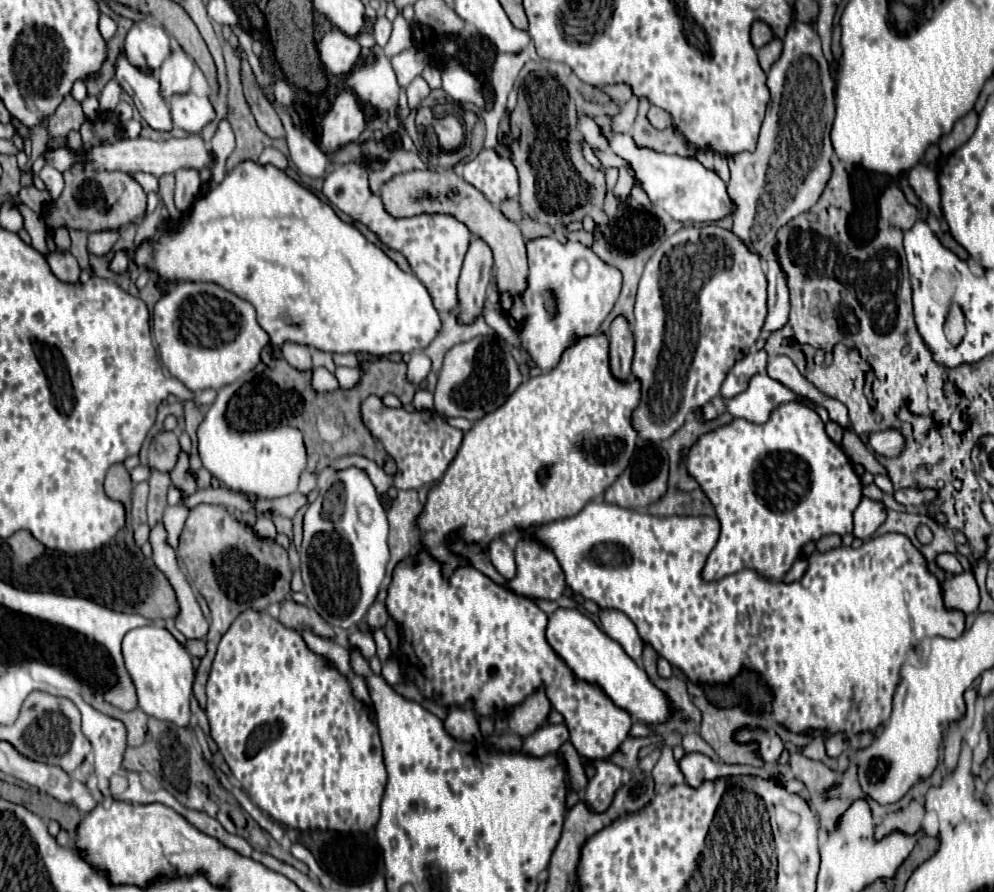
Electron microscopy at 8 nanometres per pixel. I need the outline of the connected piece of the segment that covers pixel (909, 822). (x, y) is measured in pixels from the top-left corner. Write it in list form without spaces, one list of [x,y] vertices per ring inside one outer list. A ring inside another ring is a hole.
[[[910,801],[904,809],[888,813],[882,823],[876,827],[876,839],[892,833],[892,831],[902,831],[902,833],[918,833],[924,817],[924,805],[920,801]]]

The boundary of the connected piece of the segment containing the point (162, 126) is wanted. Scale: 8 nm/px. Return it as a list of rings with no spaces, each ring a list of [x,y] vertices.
[[[120,51],[116,55],[116,79],[132,97],[136,109],[150,127],[158,131],[172,129],[168,103],[160,95],[160,83],[152,71],[140,71],[140,67],[132,67],[124,51]]]

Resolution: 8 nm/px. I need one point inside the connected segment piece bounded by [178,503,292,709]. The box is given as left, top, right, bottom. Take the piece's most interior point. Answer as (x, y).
(250, 573)

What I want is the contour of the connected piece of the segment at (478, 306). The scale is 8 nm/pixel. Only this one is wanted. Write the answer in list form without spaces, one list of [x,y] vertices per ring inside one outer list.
[[[472,237],[458,279],[458,299],[460,299],[458,317],[462,323],[474,321],[482,313],[486,301],[486,287],[490,283],[490,271],[492,271],[492,249],[482,239]]]

